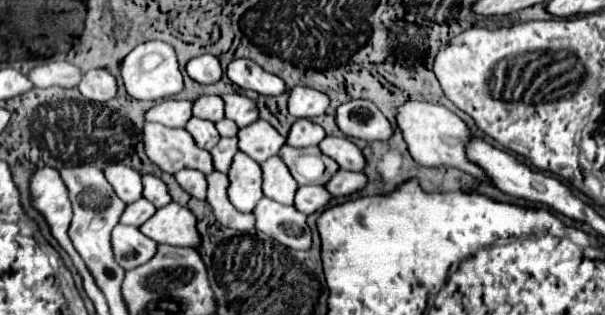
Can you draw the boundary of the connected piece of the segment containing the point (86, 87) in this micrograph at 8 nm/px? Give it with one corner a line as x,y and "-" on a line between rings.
90,69
82,75
78,83
78,91
88,99
96,103
106,103
116,95
116,81
114,77
104,69

